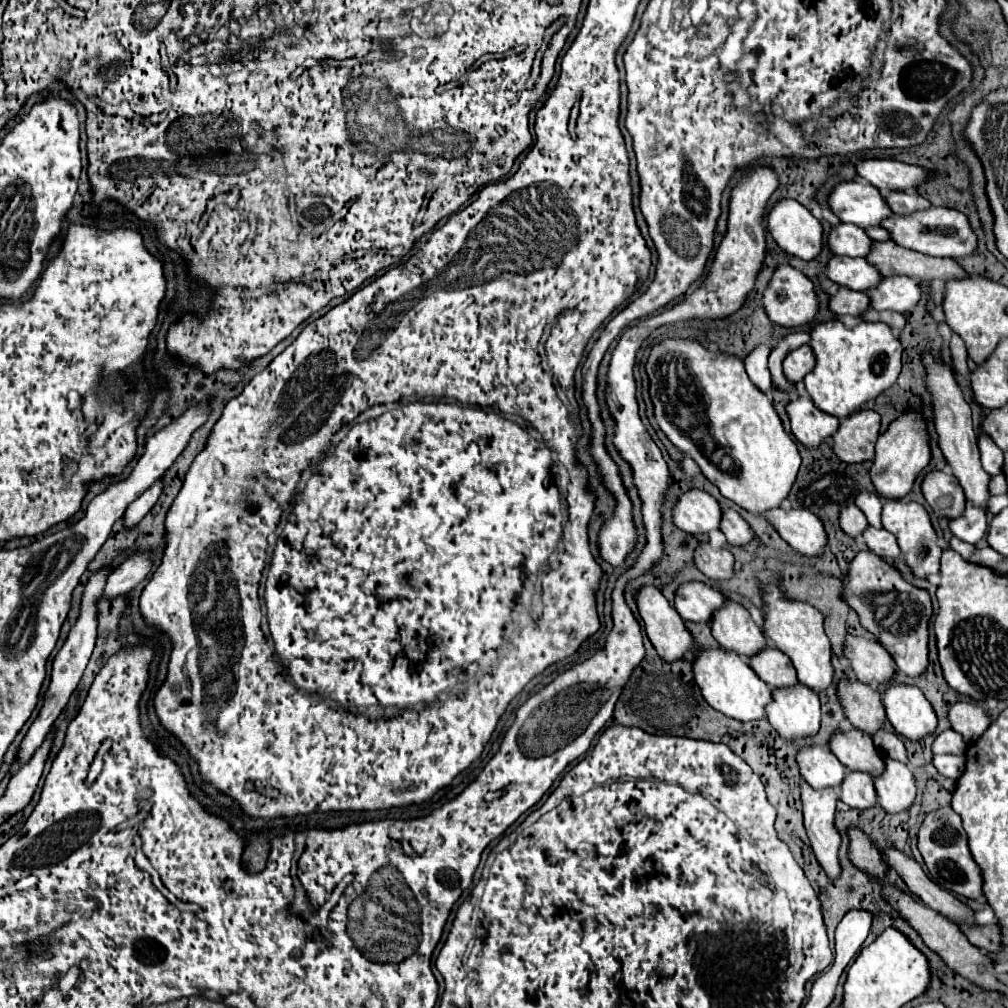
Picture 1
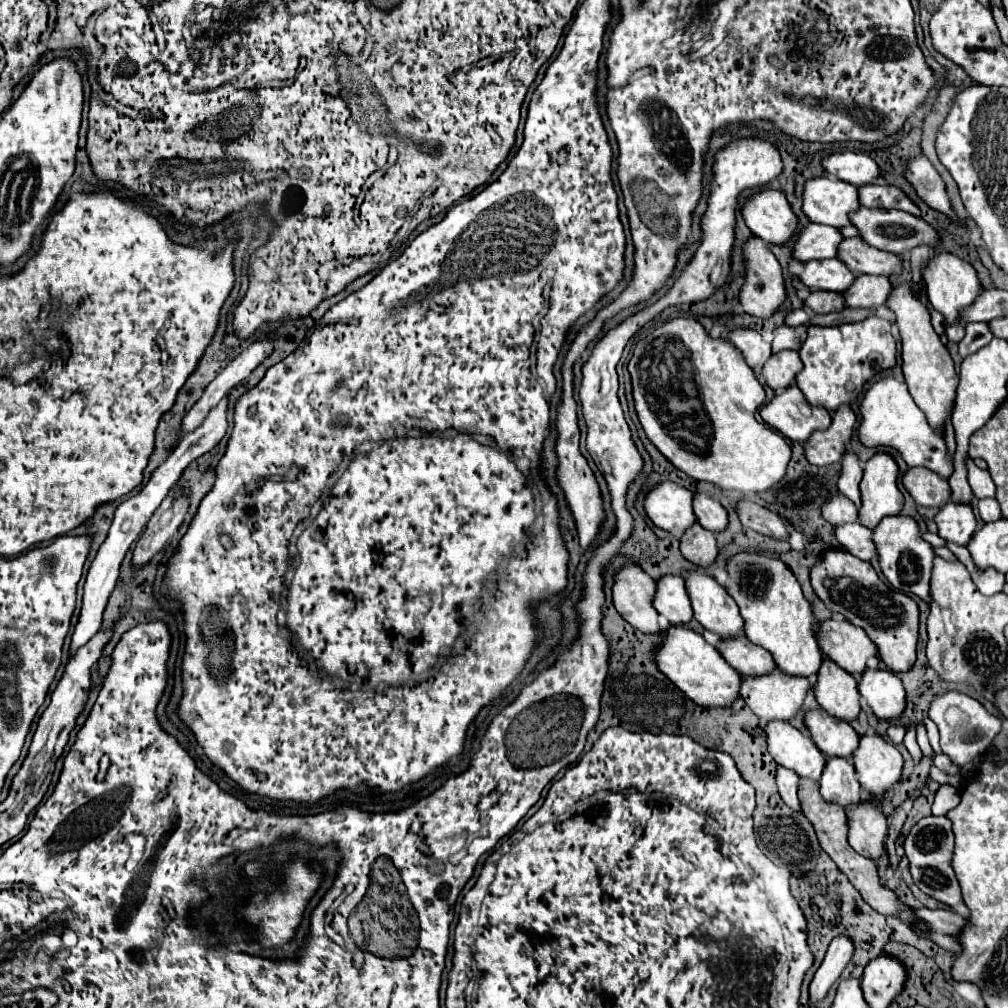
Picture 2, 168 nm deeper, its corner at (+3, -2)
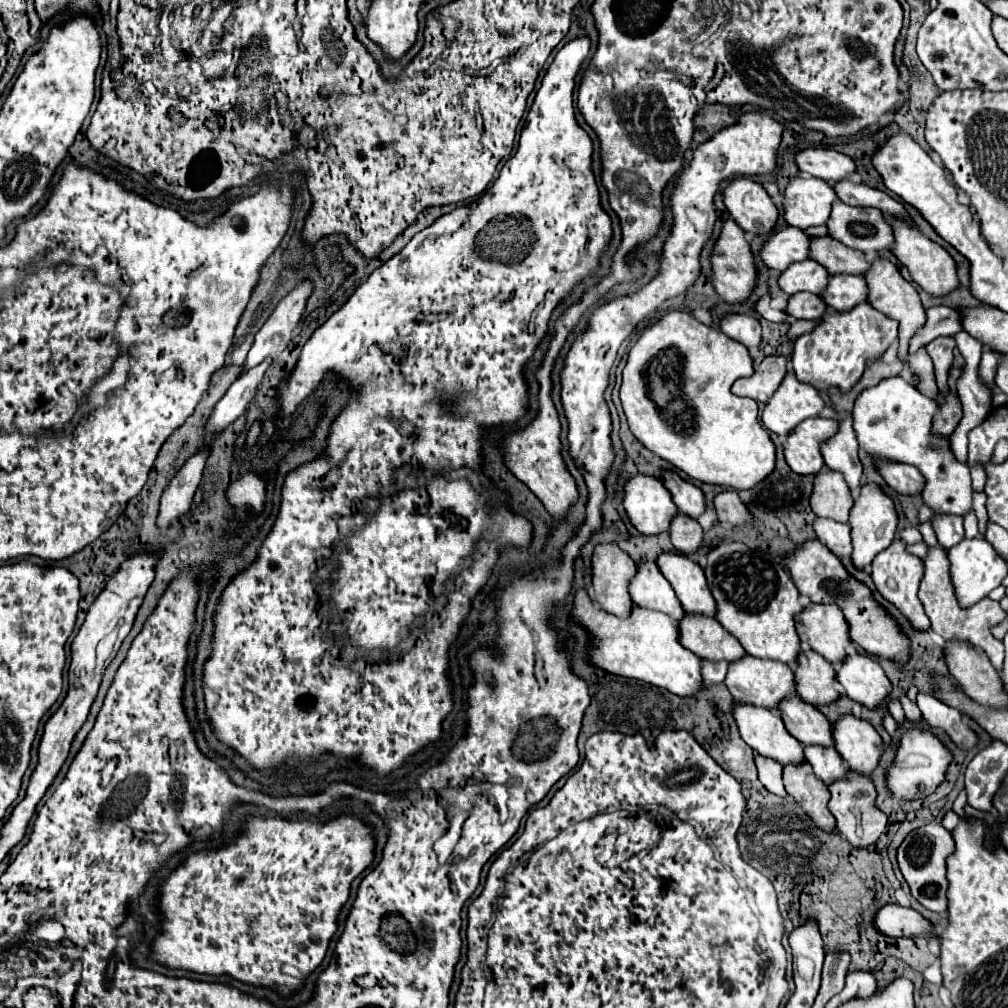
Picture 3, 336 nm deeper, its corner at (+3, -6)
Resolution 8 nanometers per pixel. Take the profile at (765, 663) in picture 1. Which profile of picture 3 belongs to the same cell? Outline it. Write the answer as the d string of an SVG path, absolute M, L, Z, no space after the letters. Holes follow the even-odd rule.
M686 615L678 623L678 641L694 655L710 661L736 661L744 653L740 643L730 637L728 631L716 619L706 619L704 615Z

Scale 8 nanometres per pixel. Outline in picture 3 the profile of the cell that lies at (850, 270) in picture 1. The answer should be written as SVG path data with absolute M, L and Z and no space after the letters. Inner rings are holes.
M804 259L792 263L786 271L782 271L778 277L778 285L786 295L794 295L798 291L820 295L828 285L828 271L824 271L820 263L812 259Z

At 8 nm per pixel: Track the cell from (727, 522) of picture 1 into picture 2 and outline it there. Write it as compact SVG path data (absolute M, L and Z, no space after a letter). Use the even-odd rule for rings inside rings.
M694 495L694 513L698 517L698 523L712 533L720 533L728 527L726 509L706 495Z

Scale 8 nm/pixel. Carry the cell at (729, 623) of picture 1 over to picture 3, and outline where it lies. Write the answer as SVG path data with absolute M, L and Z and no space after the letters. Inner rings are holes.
M664 551L656 557L656 565L666 581L672 583L672 589L686 613L714 617L714 597L706 587L706 577L698 563L678 551Z

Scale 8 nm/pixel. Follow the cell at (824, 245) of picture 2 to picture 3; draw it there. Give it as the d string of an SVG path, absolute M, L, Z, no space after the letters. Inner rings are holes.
M786 227L768 237L760 249L760 259L768 269L784 271L790 263L808 257L810 237L798 227Z

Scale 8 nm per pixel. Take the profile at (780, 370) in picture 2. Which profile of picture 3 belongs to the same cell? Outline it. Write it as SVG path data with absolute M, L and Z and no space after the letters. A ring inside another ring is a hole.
M766 357L750 377L734 381L732 393L738 397L750 397L758 403L766 403L786 375L786 361L786 357Z

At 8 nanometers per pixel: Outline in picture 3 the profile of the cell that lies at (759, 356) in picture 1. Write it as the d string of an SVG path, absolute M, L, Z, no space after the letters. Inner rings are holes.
M728 313L720 319L720 329L724 335L736 339L752 353L760 345L760 321L756 317L742 315L742 313Z

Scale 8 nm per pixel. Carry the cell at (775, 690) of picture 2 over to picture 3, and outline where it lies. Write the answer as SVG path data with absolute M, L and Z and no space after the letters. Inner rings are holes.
M744 655L742 659L736 659L734 663L728 665L728 673L726 673L724 683L726 683L726 687L734 699L756 705L756 707L766 707L766 709L774 709L780 699L784 699L790 693L796 693L794 673L788 665L772 661L772 659L770 661L768 659L756 659L750 655Z

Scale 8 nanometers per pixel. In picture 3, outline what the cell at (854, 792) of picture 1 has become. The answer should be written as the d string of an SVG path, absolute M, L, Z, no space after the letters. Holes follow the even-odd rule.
M804 747L806 761L814 767L816 777L820 777L824 783L832 783L834 779L840 779L846 773L846 767L842 765L842 757L834 747Z

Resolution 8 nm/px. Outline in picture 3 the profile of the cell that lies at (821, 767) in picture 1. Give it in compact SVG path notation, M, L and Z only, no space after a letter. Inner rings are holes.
M734 699L734 721L746 745L760 755L772 757L774 761L788 765L800 765L804 759L800 743L786 731L780 715L764 707L754 707Z

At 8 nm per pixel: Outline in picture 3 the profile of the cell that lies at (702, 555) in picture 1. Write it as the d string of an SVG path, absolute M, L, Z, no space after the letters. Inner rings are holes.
M674 515L670 521L670 541L680 553L690 553L696 551L704 541L702 541L702 527L698 525L696 519L688 515Z

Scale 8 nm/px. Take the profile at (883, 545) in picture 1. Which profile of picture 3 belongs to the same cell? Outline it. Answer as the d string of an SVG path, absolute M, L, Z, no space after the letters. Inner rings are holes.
M814 519L812 523L816 537L838 557L850 557L852 539L850 539L850 525L838 523L832 519Z

